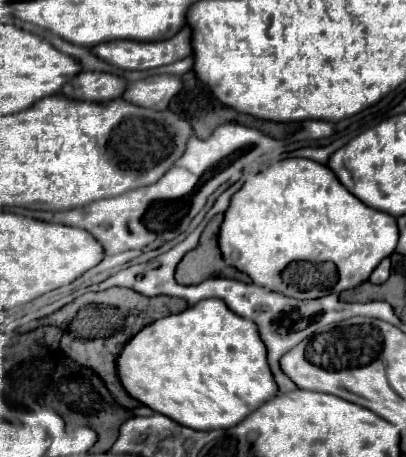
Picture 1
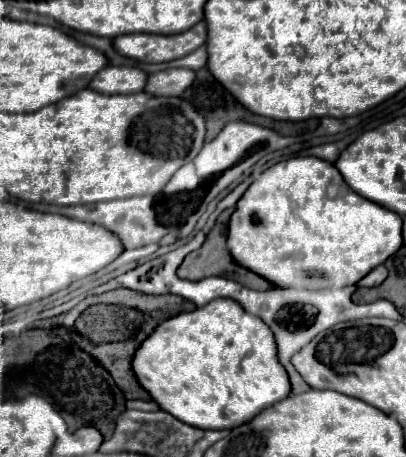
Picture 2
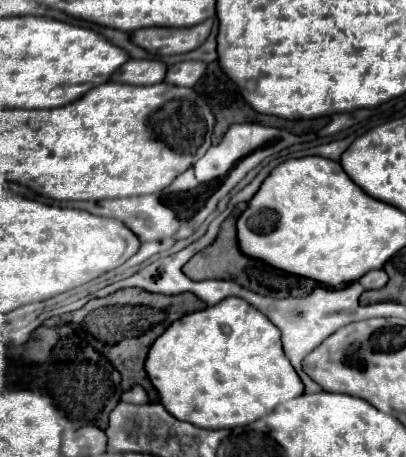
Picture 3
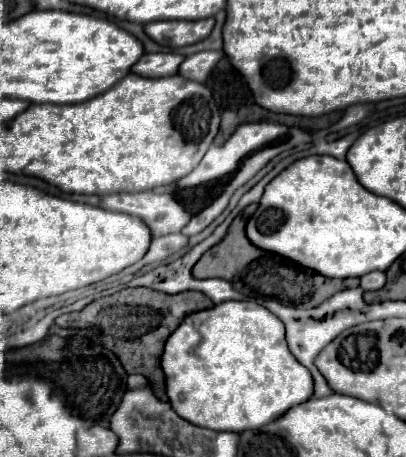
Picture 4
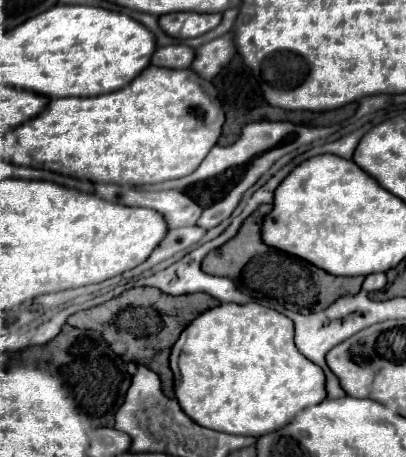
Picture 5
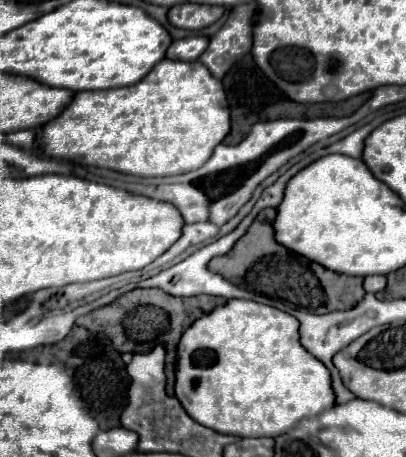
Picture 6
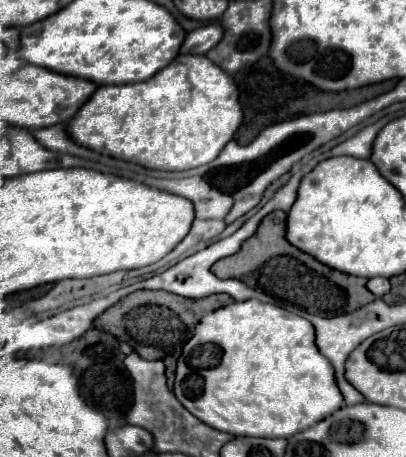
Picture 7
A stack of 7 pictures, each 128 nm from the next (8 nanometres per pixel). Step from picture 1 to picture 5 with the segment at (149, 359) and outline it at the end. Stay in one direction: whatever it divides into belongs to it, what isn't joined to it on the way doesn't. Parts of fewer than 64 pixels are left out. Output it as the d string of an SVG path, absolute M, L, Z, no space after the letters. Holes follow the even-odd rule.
M258 301L247 304L223 303L194 318L174 344L180 374L174 382L176 400L182 410L200 426L226 434L260 438L290 424L304 408L326 398L326 378L318 364L310 362L294 346L294 322Z

